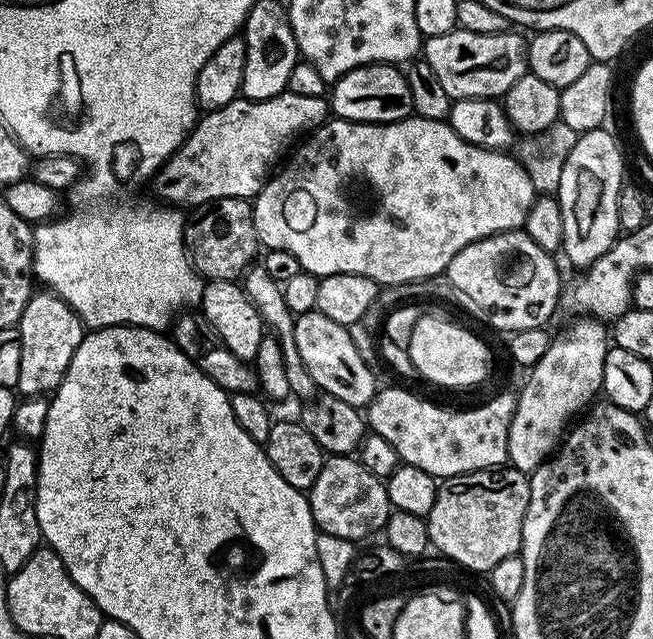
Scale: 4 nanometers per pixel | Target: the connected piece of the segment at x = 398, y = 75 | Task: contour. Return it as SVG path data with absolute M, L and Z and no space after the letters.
M367 64L342 74L330 88L330 112L341 120L353 120L356 124L393 124L399 120L409 119L413 115L410 98L410 82L407 75L394 64Z

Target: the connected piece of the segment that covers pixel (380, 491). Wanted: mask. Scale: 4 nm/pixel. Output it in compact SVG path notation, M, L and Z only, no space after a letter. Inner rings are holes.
M329 455L322 466L322 474L314 482L312 488L307 489L308 505L312 511L312 517L317 529L326 534L334 534L338 538L346 538L353 542L361 542L367 536L372 536L381 531L388 522L388 517L393 511L392 503L388 501L388 485L379 480L366 466L361 464L355 455L334 456Z

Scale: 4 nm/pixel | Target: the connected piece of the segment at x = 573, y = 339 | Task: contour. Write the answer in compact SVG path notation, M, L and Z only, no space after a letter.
M587 314L573 320L576 321L560 337L557 335L553 339L546 354L538 358L538 362L527 373L528 381L525 382L524 389L519 389L516 397L514 418L510 422L507 463L517 468L519 472L530 474L539 464L543 464L549 456L553 455L559 449L570 425L597 399L596 395L598 397L601 395L604 387L606 354L610 350L609 325Z

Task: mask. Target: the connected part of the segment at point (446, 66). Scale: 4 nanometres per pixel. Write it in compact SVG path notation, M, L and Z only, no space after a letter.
M457 27L446 34L427 37L422 44L422 58L452 101L500 98L528 72L528 45L525 37L515 31L474 34Z

